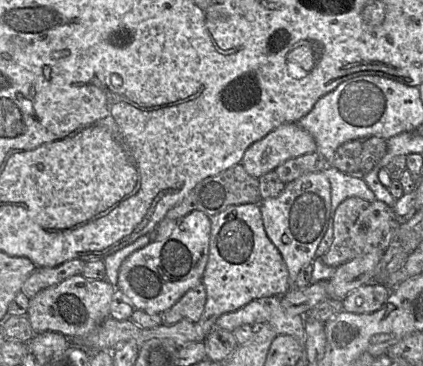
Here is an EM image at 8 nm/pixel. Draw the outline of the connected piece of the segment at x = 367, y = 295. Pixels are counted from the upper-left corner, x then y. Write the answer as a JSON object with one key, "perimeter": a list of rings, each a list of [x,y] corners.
{"perimeter":[[[384,284],[362,285],[342,300],[343,311],[355,314],[376,312],[387,302],[392,292]]]}

